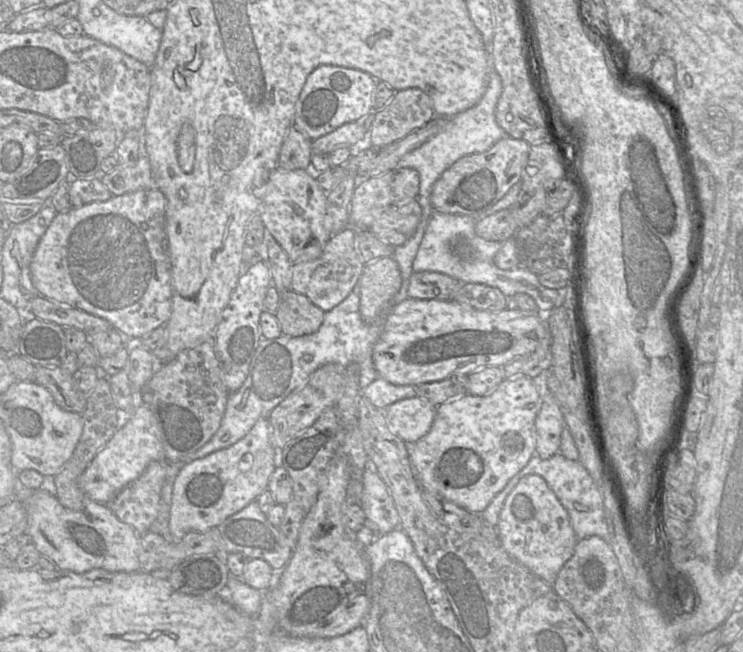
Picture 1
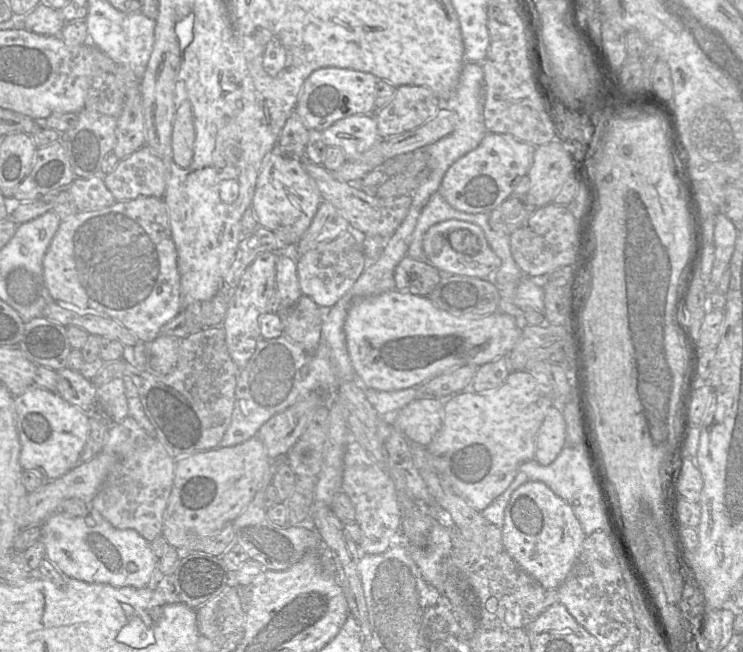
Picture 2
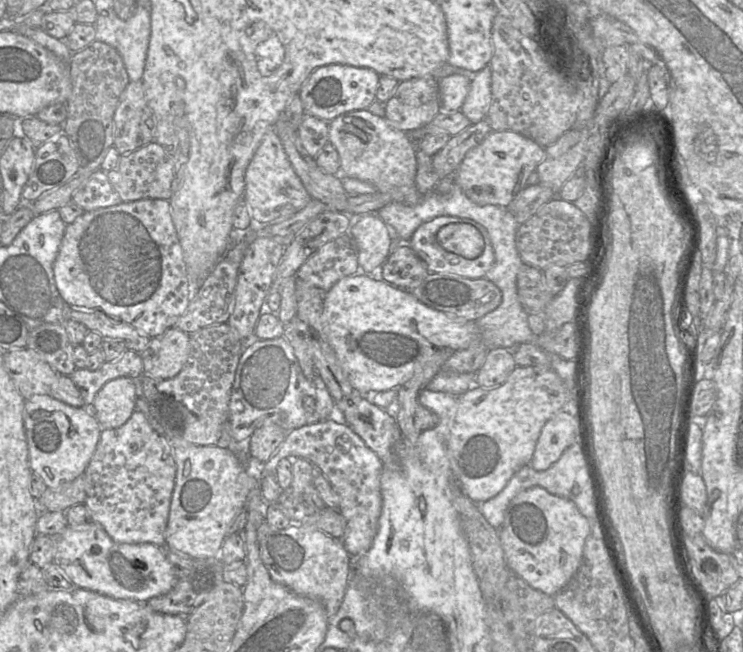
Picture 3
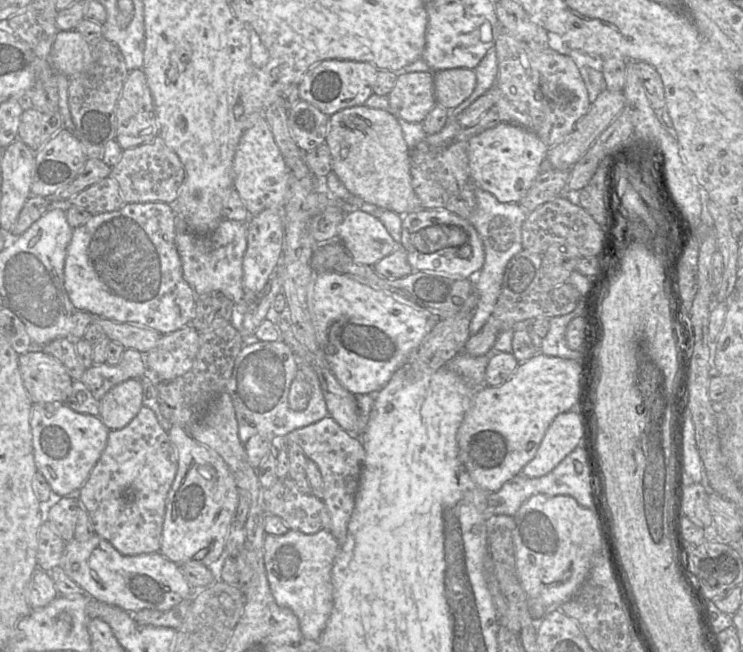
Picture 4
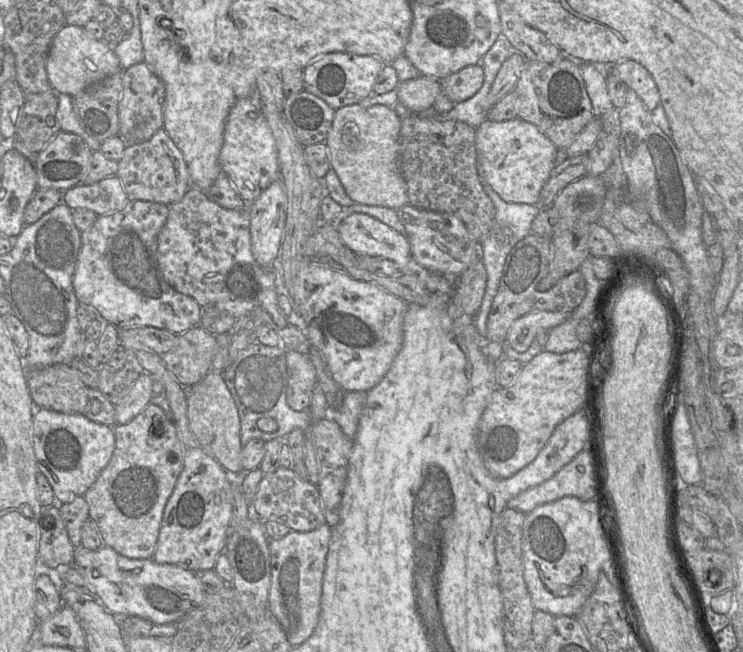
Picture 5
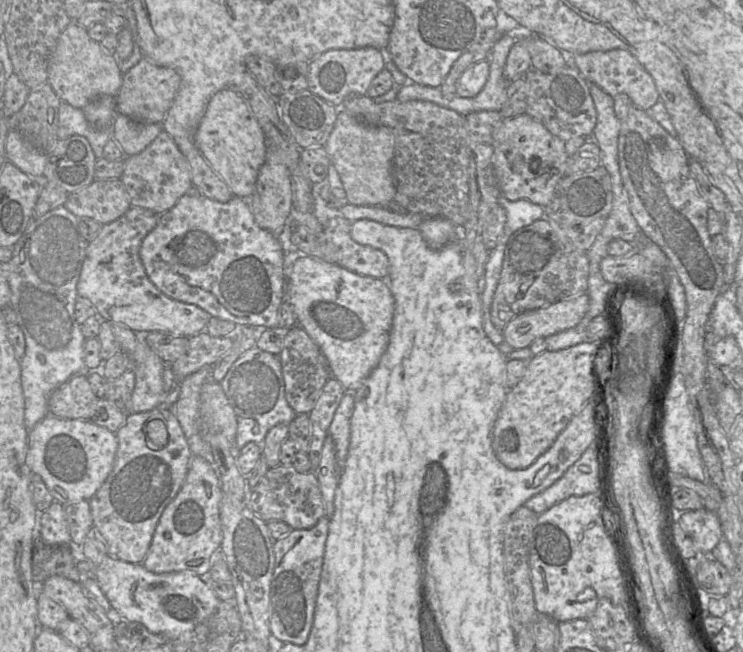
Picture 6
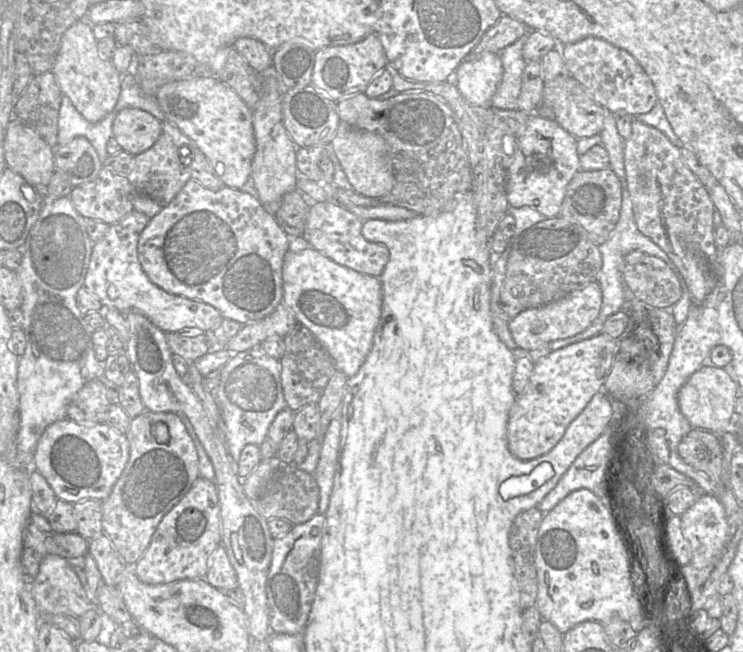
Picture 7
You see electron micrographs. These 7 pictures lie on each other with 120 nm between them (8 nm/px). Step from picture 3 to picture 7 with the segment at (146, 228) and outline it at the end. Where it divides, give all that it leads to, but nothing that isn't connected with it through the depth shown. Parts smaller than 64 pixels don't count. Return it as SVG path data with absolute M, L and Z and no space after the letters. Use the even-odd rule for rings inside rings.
M132 210L119 222L109 226L102 239L94 243L84 286L98 296L104 308L115 308L125 314L137 311L146 316L165 333L185 329L212 332L223 321L221 313L213 306L162 290L148 278L138 260L138 240L150 218Z

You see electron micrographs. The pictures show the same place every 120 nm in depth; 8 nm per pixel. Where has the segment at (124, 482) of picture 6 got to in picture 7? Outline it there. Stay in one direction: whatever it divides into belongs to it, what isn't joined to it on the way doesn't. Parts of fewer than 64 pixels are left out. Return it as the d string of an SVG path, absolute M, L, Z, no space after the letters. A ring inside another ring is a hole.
M145 410L131 419L125 435L130 444L130 456L111 494L102 501L102 527L122 560L134 566L146 552L164 516L200 477L199 458L194 441L177 413ZM158 422L168 426L168 444L157 443L152 435L152 426Z

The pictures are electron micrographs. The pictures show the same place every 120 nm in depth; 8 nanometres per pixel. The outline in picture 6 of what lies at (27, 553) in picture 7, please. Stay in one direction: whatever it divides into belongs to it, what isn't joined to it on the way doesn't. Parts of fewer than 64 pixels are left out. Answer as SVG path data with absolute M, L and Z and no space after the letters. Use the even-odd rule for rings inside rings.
M38 537L34 541L32 555L33 581L43 583L54 575L79 583L83 579L69 547L48 546Z

